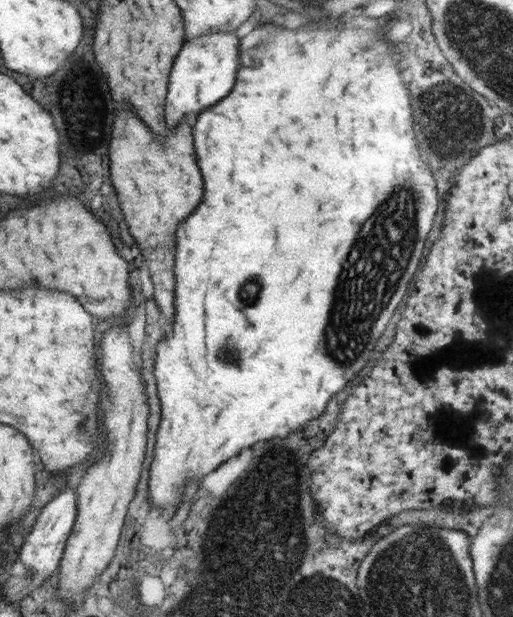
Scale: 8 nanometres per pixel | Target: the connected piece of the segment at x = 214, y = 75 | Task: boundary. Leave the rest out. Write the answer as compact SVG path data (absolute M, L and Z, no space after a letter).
M212 30L209 34L185 41L180 53L181 58L176 58L177 66L172 66L173 78L168 78L170 132L182 121L189 121L193 126L201 113L224 101L228 96L236 81L236 70L239 68L240 42L236 30Z

